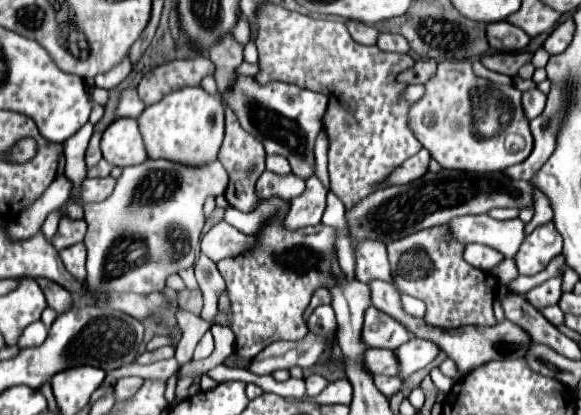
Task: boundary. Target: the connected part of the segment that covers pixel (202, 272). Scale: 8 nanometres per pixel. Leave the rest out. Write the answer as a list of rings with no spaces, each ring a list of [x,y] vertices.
[[[200,256],[196,260],[194,270],[196,270],[196,278],[200,282],[202,294],[204,294],[204,308],[202,308],[200,318],[204,318],[212,326],[214,318],[216,318],[216,300],[218,300],[218,294],[224,290],[224,280],[222,280],[216,264],[206,256]]]

